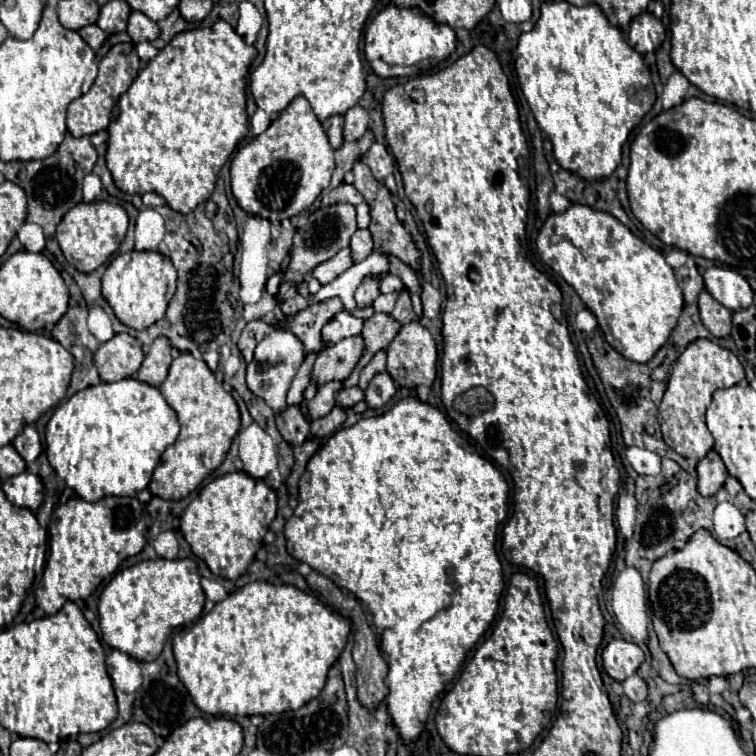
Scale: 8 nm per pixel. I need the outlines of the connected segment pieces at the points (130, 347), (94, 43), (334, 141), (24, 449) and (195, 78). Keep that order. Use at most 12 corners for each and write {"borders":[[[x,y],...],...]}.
{"borders":[[[115,334],[95,366],[103,382],[133,376],[145,354],[137,338]],[[97,24],[79,30],[93,50],[99,50],[107,38]],[[331,116],[323,122],[331,146],[343,142],[343,116]],[[27,426],[13,446],[33,462],[41,454],[41,438],[33,426]],[[185,30],[119,98],[117,188],[181,214],[249,134],[255,56]]]}

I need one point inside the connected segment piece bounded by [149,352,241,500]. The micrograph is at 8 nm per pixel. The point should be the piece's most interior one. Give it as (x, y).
(209, 416)

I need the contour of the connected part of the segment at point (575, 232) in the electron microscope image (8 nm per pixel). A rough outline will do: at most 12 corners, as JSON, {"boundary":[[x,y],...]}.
{"boundary":[[583,204],[537,236],[547,266],[633,362],[683,292],[661,252]]}

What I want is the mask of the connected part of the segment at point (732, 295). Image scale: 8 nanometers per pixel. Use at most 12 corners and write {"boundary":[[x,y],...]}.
{"boundary":[[711,266],[703,278],[709,294],[731,312],[753,304],[739,272]]}

